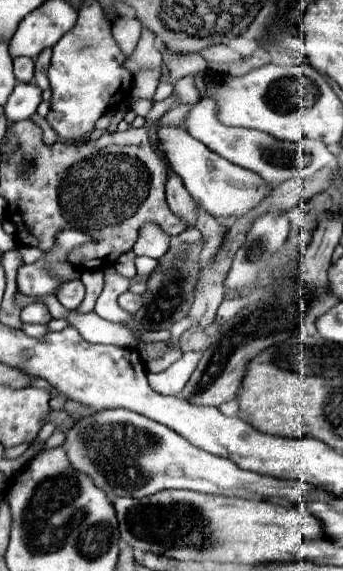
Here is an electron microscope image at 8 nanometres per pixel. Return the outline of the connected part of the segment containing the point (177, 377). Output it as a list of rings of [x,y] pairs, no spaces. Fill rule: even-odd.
[[[190,351],[183,354],[182,358],[160,373],[147,374],[147,379],[153,389],[157,389],[163,395],[176,395],[185,387],[191,373],[195,371],[202,351]]]

